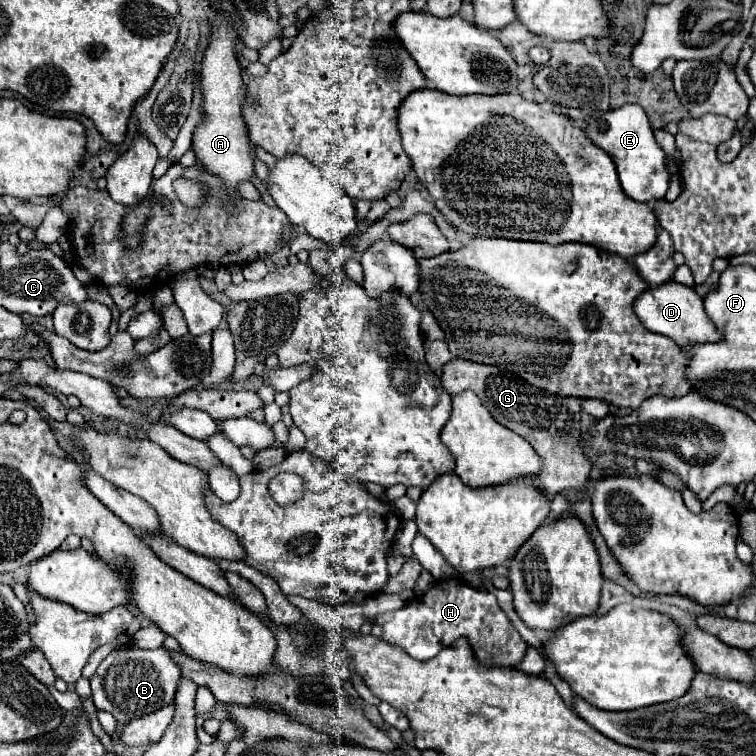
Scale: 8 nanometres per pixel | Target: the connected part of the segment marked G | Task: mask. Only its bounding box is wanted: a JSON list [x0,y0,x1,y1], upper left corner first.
[440,357,592,493]

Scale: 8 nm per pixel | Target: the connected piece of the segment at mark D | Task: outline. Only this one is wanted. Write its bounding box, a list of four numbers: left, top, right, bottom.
[634,283,722,351]

